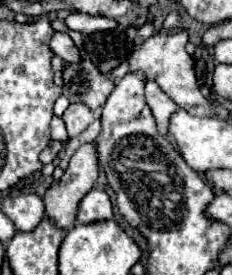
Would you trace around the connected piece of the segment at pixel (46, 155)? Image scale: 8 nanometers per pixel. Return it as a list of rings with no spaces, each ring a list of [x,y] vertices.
[[[51,141],[49,146],[47,146],[40,154],[40,160],[43,164],[48,164],[53,162],[54,158],[57,156],[58,152],[63,148],[63,144],[57,141]]]

